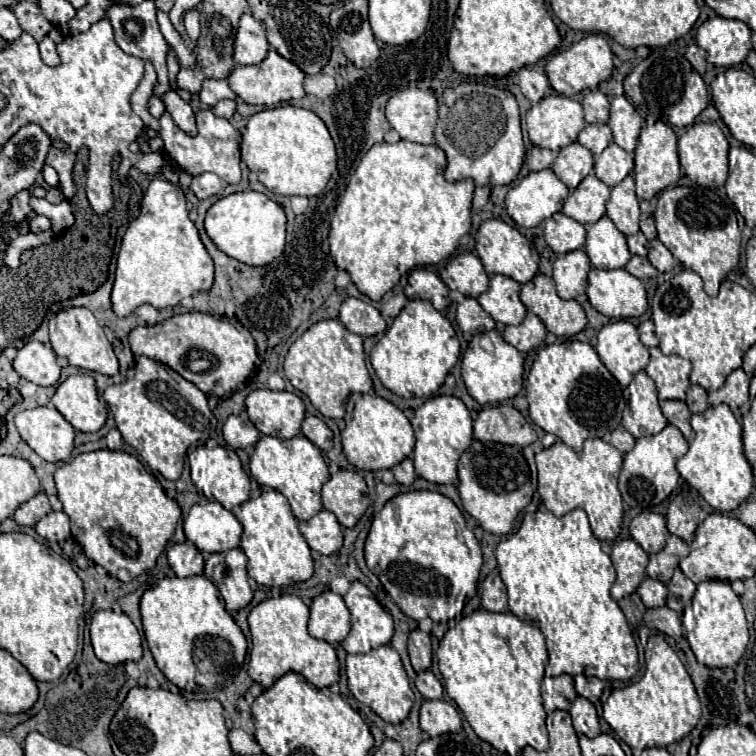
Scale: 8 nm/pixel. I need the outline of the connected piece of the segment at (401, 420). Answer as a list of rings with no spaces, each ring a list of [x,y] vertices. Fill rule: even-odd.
[[[364,393],[358,395],[354,401],[352,419],[346,423],[342,431],[342,447],[346,459],[358,469],[364,471],[390,469],[404,461],[414,451],[412,425],[396,405],[374,393]]]

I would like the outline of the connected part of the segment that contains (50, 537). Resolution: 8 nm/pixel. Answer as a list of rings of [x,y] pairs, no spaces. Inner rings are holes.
[[[50,511],[44,519],[36,523],[36,533],[46,541],[62,543],[70,537],[70,519],[62,511]]]

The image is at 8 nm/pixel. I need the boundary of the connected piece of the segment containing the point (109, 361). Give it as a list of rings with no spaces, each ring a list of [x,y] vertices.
[[[86,307],[62,309],[54,317],[54,329],[50,329],[50,345],[56,353],[56,357],[66,357],[68,363],[74,367],[80,367],[84,371],[110,375],[110,377],[114,377],[118,373],[118,359],[112,351],[112,345],[108,343],[104,331],[98,325],[92,311]]]

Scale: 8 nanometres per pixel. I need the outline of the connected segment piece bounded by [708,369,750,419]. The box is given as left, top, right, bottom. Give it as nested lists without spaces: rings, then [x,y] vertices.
[[[736,369],[728,375],[726,383],[716,389],[716,391],[710,391],[708,393],[708,403],[710,405],[720,405],[720,403],[726,403],[732,413],[742,419],[744,413],[750,409],[750,399],[748,399],[748,385],[750,385],[750,379],[748,375],[742,371],[742,369]]]

